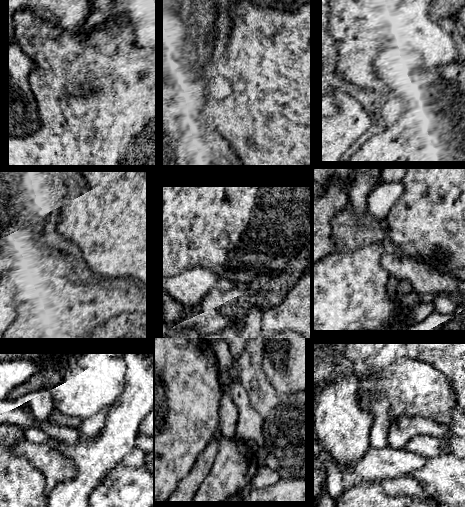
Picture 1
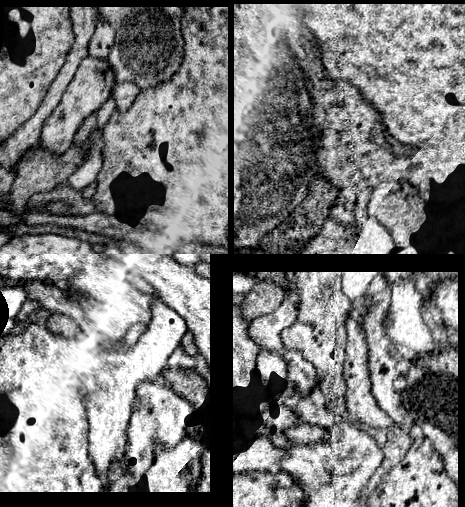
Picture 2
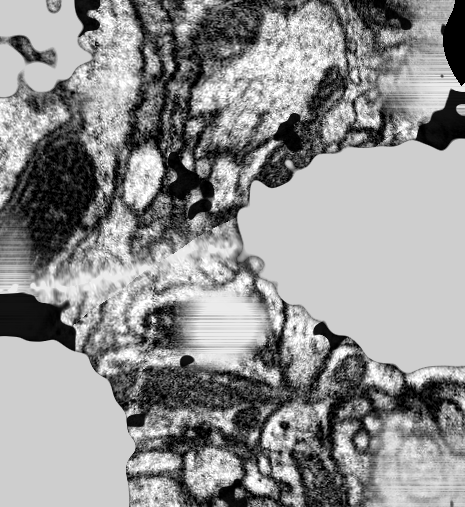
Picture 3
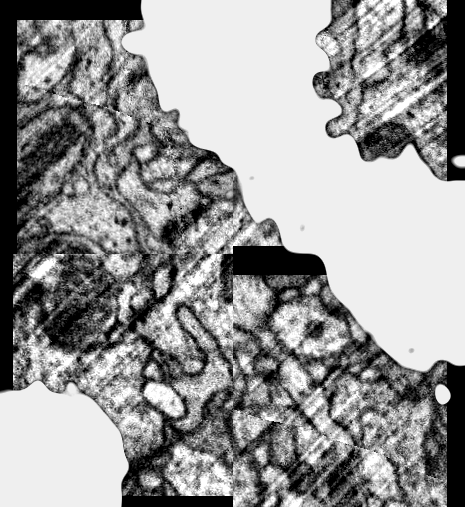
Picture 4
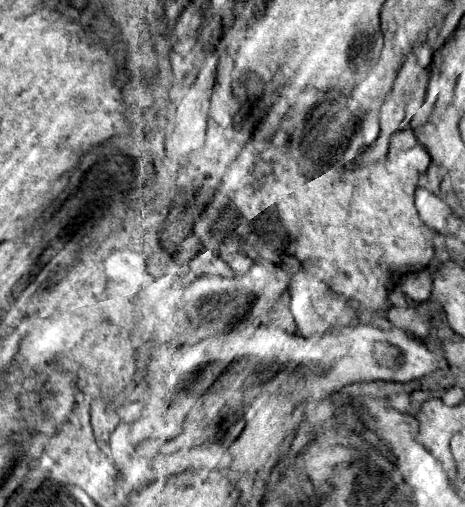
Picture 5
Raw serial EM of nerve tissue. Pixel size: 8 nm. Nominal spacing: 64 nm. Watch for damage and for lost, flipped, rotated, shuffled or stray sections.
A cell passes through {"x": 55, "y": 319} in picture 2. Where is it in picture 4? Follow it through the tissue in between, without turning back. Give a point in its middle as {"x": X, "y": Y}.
{"x": 405, "y": 378}

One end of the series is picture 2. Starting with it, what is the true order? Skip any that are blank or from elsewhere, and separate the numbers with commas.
2, 1, 4, 5, 3

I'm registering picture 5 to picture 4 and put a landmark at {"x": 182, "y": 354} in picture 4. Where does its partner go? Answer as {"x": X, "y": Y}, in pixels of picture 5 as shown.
{"x": 461, "y": 167}

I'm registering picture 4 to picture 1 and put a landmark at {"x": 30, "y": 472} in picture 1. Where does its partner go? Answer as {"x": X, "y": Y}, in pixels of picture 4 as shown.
{"x": 371, "y": 410}

